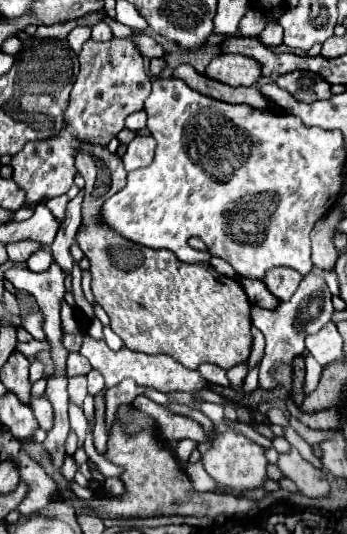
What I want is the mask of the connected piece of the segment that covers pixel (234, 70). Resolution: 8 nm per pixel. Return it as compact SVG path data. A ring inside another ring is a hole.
M218 55L210 61L204 75L230 87L248 87L260 79L260 65L244 55Z

